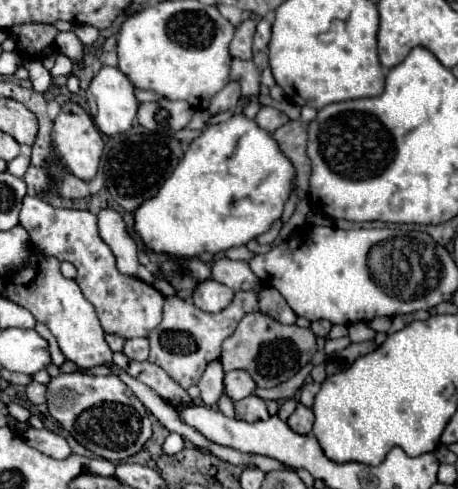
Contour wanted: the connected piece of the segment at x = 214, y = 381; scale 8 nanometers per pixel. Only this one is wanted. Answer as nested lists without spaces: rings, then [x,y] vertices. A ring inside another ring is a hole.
[[[212,361],[202,379],[198,381],[198,389],[200,389],[200,399],[206,403],[206,405],[214,405],[220,395],[224,393],[224,385],[222,385],[222,379],[224,379],[224,371],[222,371],[222,363],[220,361]]]

